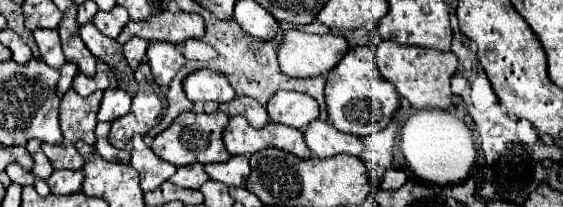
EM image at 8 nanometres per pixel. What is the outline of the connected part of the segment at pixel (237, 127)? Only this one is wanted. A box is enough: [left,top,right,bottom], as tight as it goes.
[223,116,311,158]

